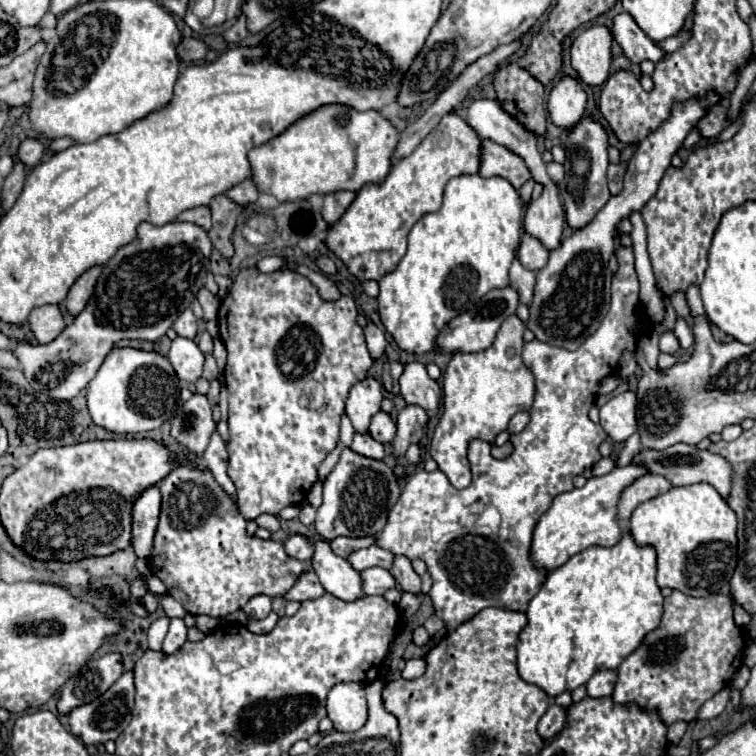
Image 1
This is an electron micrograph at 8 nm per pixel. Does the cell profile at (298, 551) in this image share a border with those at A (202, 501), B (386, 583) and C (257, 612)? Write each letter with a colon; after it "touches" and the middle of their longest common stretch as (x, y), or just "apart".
A: touches (291, 555)
B: apart
C: apart

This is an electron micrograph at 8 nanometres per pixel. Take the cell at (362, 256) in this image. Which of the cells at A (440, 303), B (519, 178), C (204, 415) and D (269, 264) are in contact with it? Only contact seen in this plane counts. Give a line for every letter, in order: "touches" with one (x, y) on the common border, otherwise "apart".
A: touches (420, 218)
B: touches (480, 155)
C: apart
D: apart

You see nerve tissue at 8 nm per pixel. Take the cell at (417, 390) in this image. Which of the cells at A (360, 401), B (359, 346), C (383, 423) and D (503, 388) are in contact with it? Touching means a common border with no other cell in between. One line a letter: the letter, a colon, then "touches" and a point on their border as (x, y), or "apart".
A: apart
B: apart
C: apart
D: touches (441, 399)

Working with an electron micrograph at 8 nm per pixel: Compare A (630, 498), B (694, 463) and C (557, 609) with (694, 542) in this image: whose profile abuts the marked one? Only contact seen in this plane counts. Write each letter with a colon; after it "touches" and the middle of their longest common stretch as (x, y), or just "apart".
A: touches (646, 501)
B: touches (706, 483)
C: touches (650, 547)

